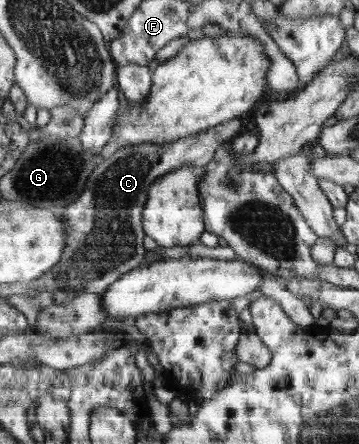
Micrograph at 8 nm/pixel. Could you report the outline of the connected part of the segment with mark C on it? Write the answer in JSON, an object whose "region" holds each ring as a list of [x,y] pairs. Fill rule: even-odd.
{"region":[[[231,119],[221,126],[189,135],[173,143],[125,146],[117,150],[109,159],[101,161],[97,170],[87,182],[87,188],[82,192],[80,199],[76,203],[67,205],[67,207],[58,208],[58,210],[63,211],[61,215],[65,215],[67,224],[69,224],[69,233],[67,233],[67,241],[65,241],[67,247],[65,247],[61,262],[49,274],[35,281],[35,293],[38,295],[42,291],[49,292],[54,297],[49,305],[67,302],[67,299],[75,298],[79,294],[87,292],[104,293],[113,283],[139,268],[148,252],[143,247],[143,237],[146,235],[143,215],[144,208],[148,203],[149,189],[153,182],[159,180],[163,175],[167,175],[174,170],[178,171],[183,167],[209,166],[217,156],[220,147],[230,143],[233,138],[244,132],[244,129],[245,119]]]}

